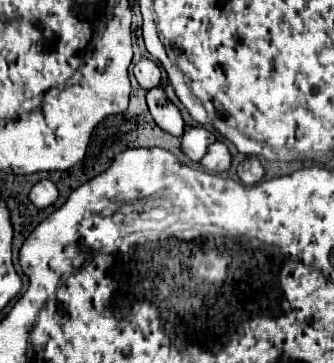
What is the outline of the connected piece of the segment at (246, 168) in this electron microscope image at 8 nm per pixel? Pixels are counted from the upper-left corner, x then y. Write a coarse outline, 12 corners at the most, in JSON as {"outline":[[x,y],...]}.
{"outline":[[256,156],[238,164],[238,178],[246,186],[262,180],[264,168]]}

